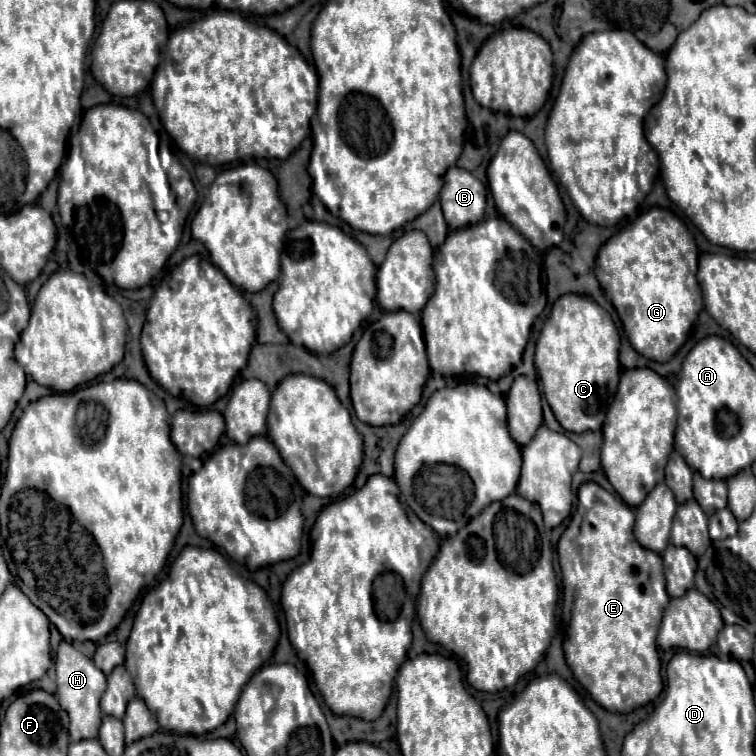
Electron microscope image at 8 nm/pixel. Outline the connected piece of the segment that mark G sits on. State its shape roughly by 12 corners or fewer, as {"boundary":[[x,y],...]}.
{"boundary":[[651,208],[601,246],[629,342],[667,362],[703,308],[699,250]]}

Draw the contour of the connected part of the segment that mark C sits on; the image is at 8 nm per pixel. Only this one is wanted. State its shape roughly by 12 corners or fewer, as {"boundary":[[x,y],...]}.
{"boundary":[[561,296],[535,348],[569,432],[601,430],[619,384],[607,310]]}

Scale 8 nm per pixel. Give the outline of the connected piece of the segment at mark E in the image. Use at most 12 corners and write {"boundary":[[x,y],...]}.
{"boundary":[[595,482],[557,544],[577,682],[623,714],[664,689],[669,604],[635,512]]}

